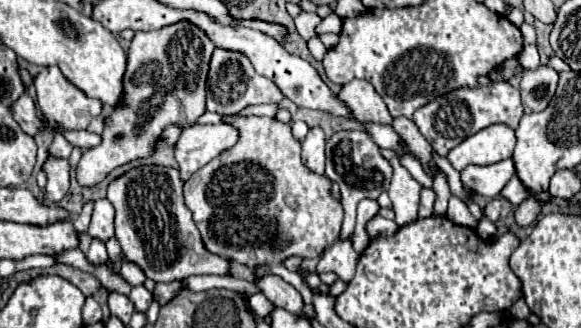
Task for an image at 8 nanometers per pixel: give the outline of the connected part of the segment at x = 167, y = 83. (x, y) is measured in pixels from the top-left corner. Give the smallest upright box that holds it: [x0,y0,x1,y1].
[76,21,214,185]

